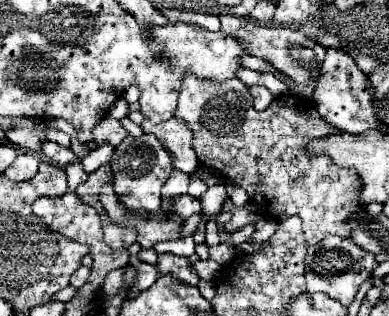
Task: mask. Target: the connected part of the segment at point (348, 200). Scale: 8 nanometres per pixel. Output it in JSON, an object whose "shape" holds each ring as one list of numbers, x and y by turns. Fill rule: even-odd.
{"shape":[[186,75,178,107,176,107,176,119,182,119,194,133,194,151,198,155,198,163,220,171,226,179,240,185,248,195,250,203,258,209,268,211,266,215,284,221,292,215,298,215,302,219,302,229,306,235,306,243,314,245,320,243,328,235,350,235,348,221,354,213,362,209,360,203,360,177,354,169,342,169,332,163,328,155,308,155,308,145,312,139,328,137,342,133,340,129,334,129,328,125,320,113,316,113,316,105,312,99,304,99,298,95,282,95,272,101,272,105,266,111,254,111,252,97,248,93,248,87,240,79,228,79,224,83,204,81,194,75]]}

